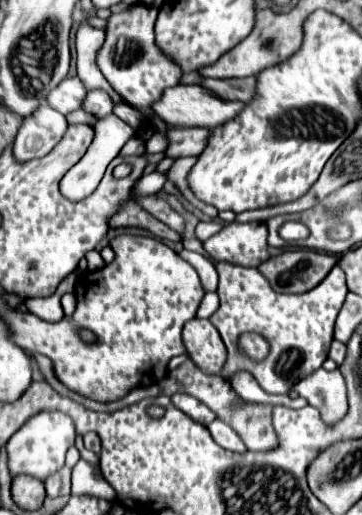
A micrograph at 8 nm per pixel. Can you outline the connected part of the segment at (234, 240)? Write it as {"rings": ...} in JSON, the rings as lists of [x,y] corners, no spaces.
{"rings":[[[261,221],[229,223],[203,241],[203,247],[213,261],[239,263],[245,267],[257,267],[263,259],[269,259],[267,227]]]}

